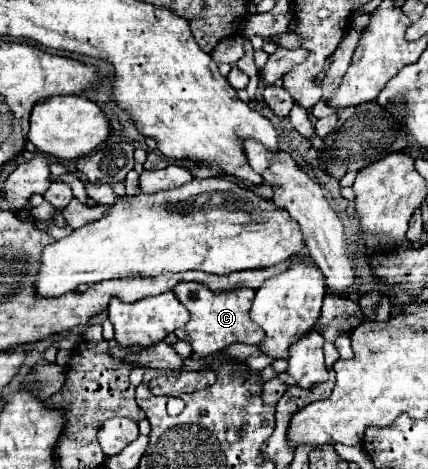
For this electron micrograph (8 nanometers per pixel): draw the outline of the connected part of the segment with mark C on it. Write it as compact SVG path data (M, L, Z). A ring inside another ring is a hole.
M178 282L174 286L176 298L190 310L190 320L186 322L186 338L198 356L212 356L222 352L234 342L260 344L264 340L264 330L250 318L250 306L254 300L252 288L234 288L228 292L212 292L200 282Z

